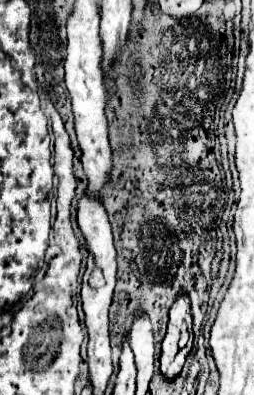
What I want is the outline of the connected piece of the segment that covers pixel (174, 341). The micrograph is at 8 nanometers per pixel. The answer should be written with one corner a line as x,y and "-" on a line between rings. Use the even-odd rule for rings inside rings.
179,294
179,298
173,302
169,310
169,324
163,340
161,372
167,378
175,378
181,372
185,358
191,352
193,344
191,326
193,326
191,298
187,298
187,294

